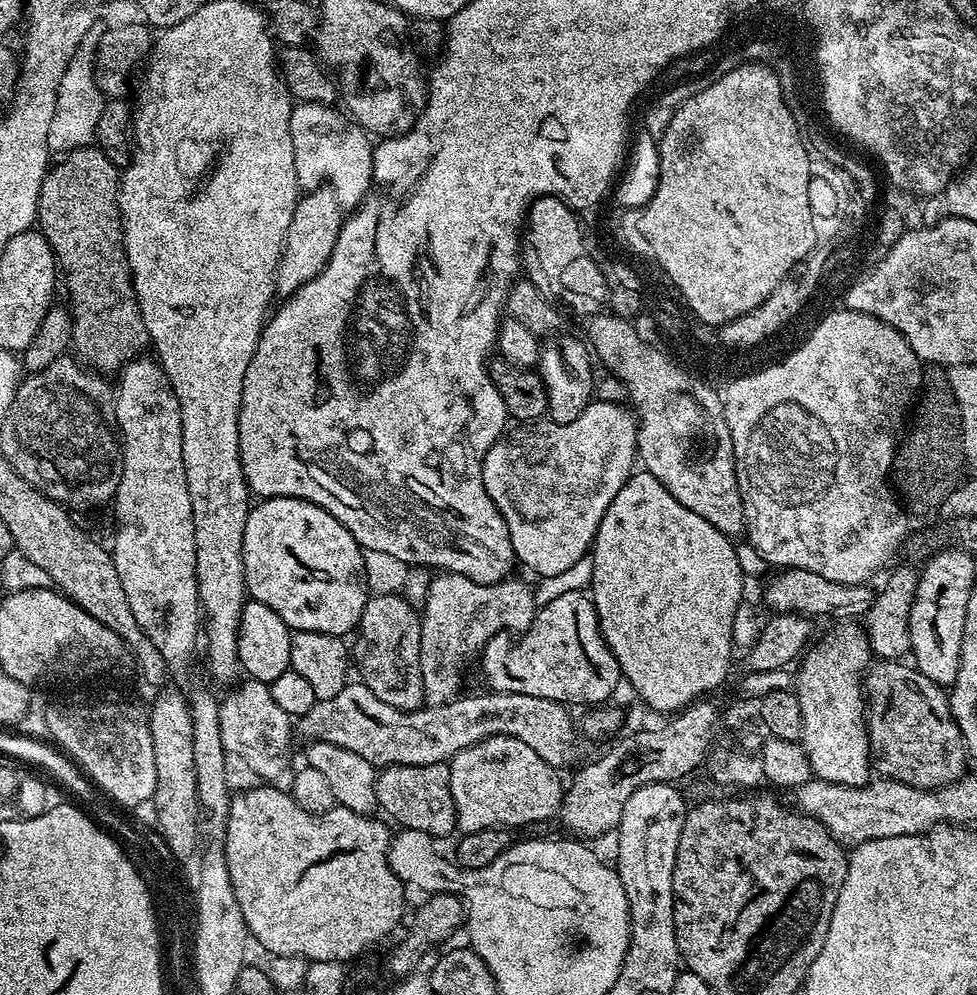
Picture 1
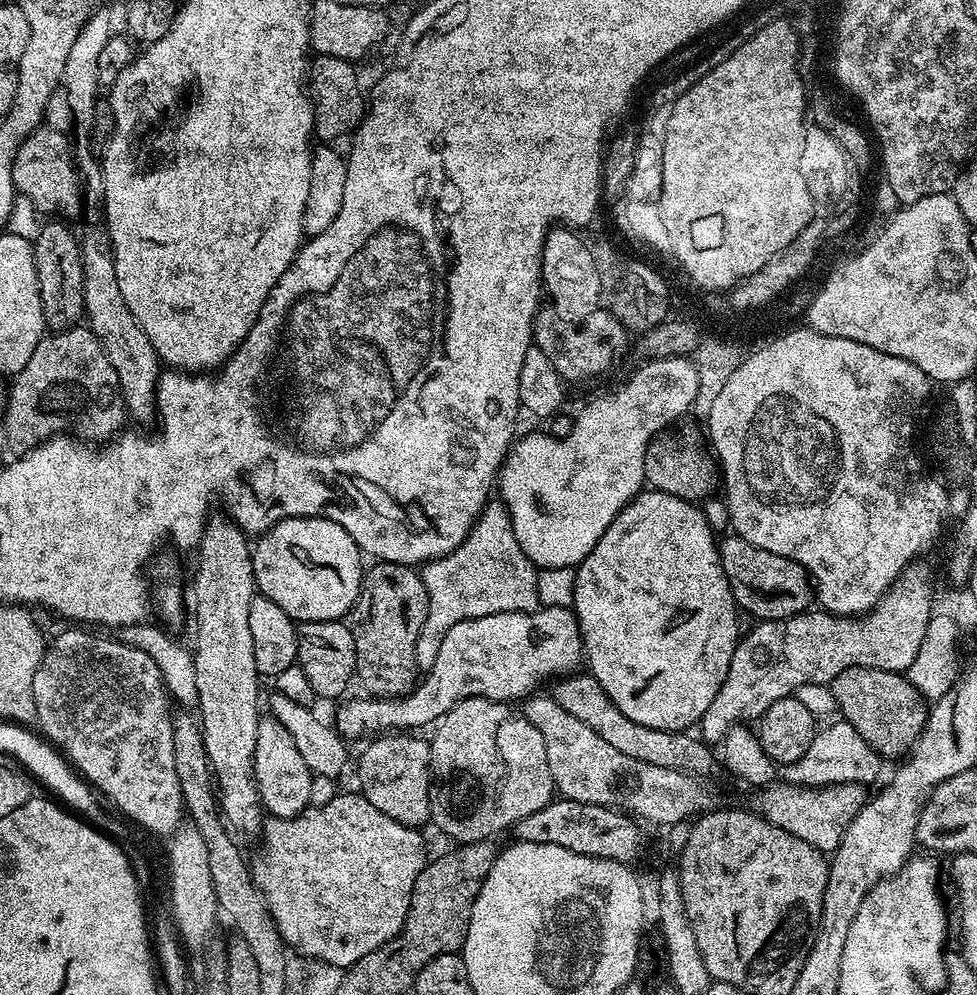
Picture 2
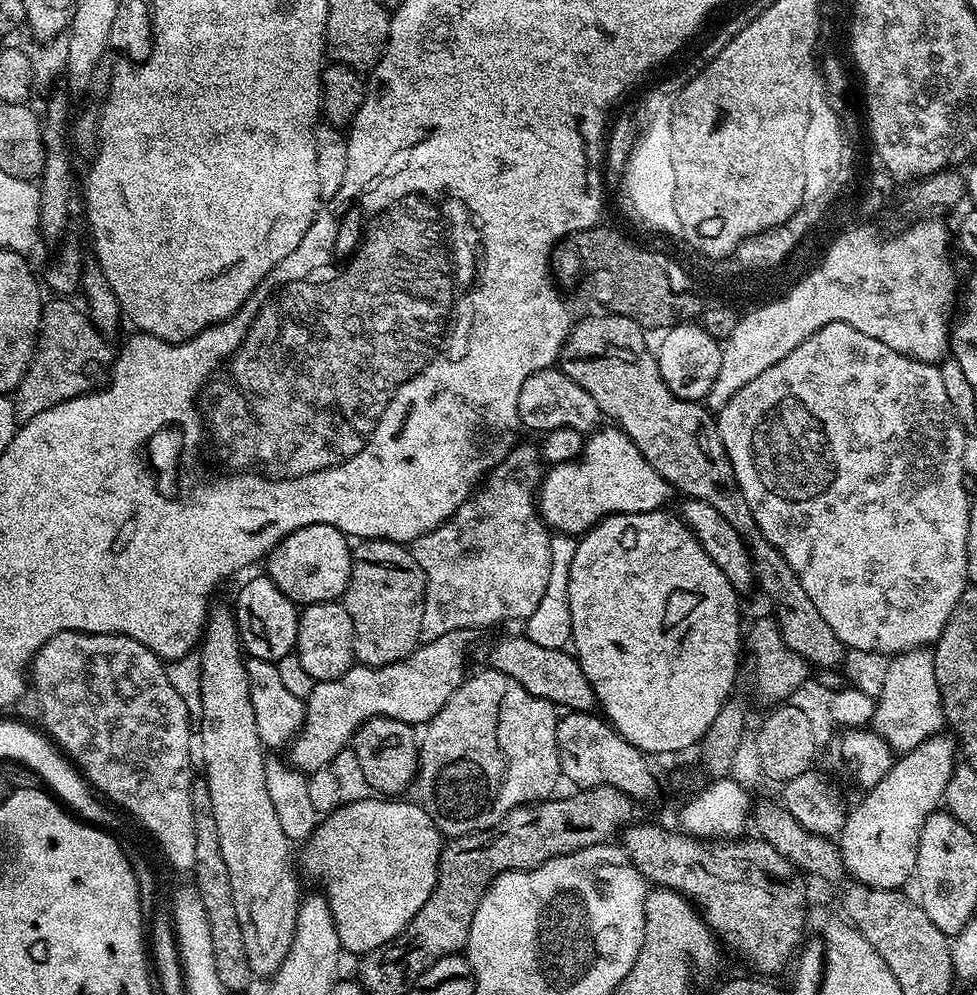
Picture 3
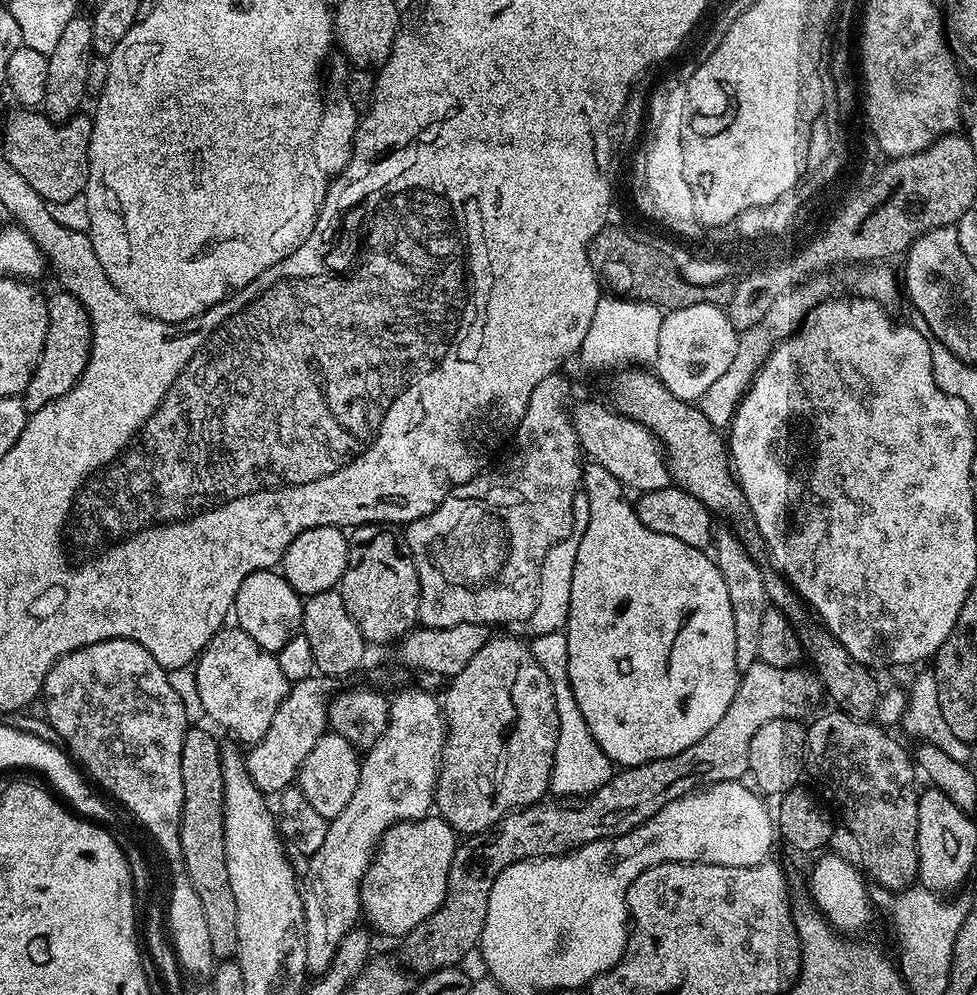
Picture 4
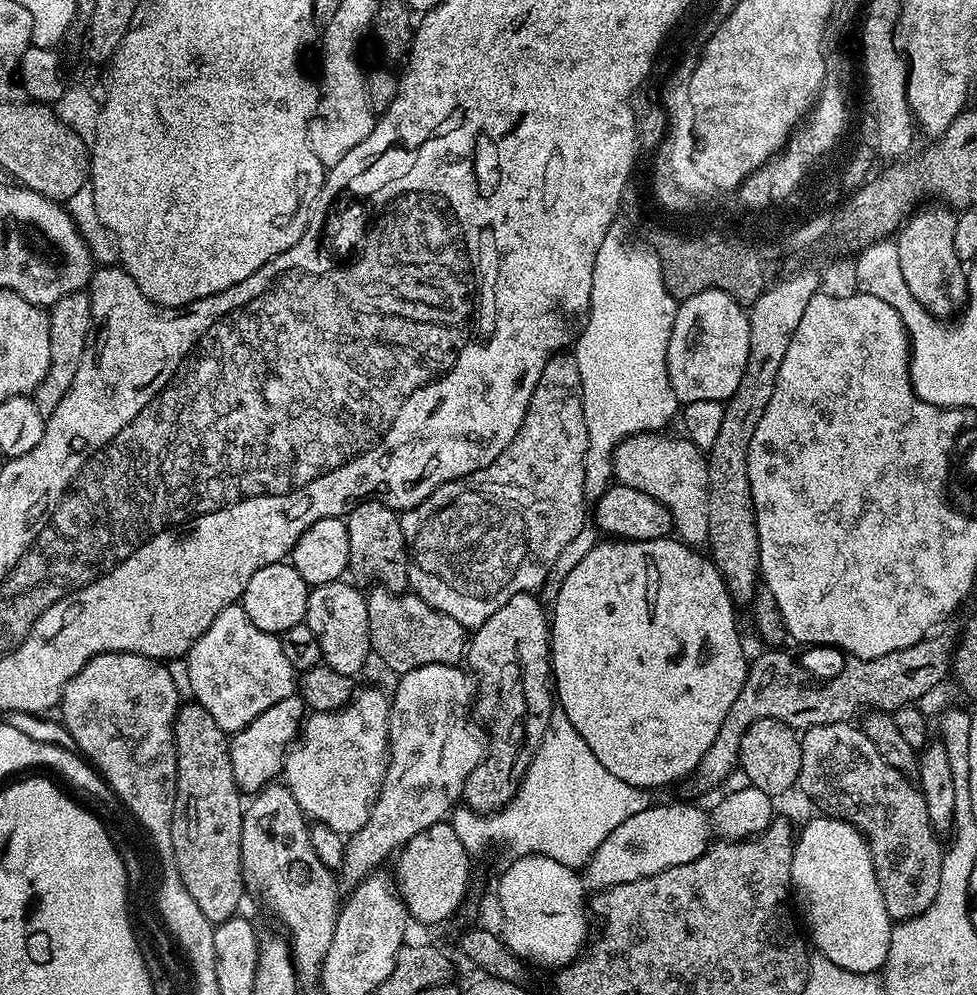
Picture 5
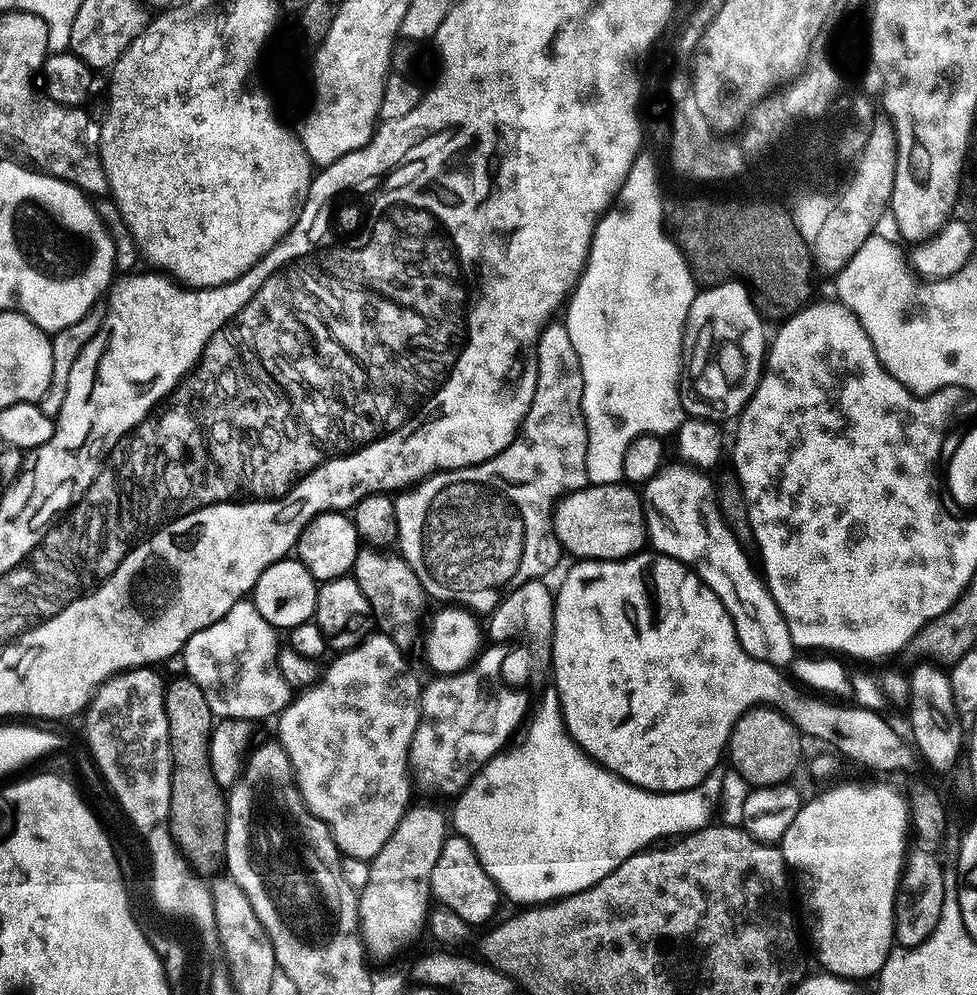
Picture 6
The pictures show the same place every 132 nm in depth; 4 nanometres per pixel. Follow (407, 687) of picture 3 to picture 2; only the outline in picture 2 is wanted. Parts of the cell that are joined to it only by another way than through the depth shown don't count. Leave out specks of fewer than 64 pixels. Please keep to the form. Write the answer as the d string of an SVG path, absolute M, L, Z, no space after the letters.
M539 607L535 612L499 612L486 614L466 622L458 622L444 632L442 646L434 666L423 673L422 679L406 696L395 696L392 700L363 698L364 700L345 699L336 712L334 727L345 741L353 742L363 732L376 734L381 730L420 730L423 724L431 725L447 714L459 700L471 696L485 696L488 700L516 702L529 694L535 693L539 684L547 685L553 678L575 673L584 660L584 639L580 637L580 627L576 613L571 607Z

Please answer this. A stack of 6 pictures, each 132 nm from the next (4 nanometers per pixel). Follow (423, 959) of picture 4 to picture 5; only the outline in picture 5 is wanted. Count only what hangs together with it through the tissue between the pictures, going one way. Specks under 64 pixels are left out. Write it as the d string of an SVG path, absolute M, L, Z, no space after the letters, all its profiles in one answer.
M929 634L914 646L882 654L882 658L845 659L839 669L840 676L825 684L815 684L808 677L807 670L785 650L764 650L757 660L749 663L746 682L738 698L734 698L734 706L730 706L718 738L693 770L690 783L700 792L720 788L727 776L738 768L746 730L762 718L774 718L786 722L791 728L807 730L823 724L851 721L855 712L875 710L894 713L899 708L915 705L926 690L947 681L952 672L953 637L951 640L948 636L936 635L940 634Z

